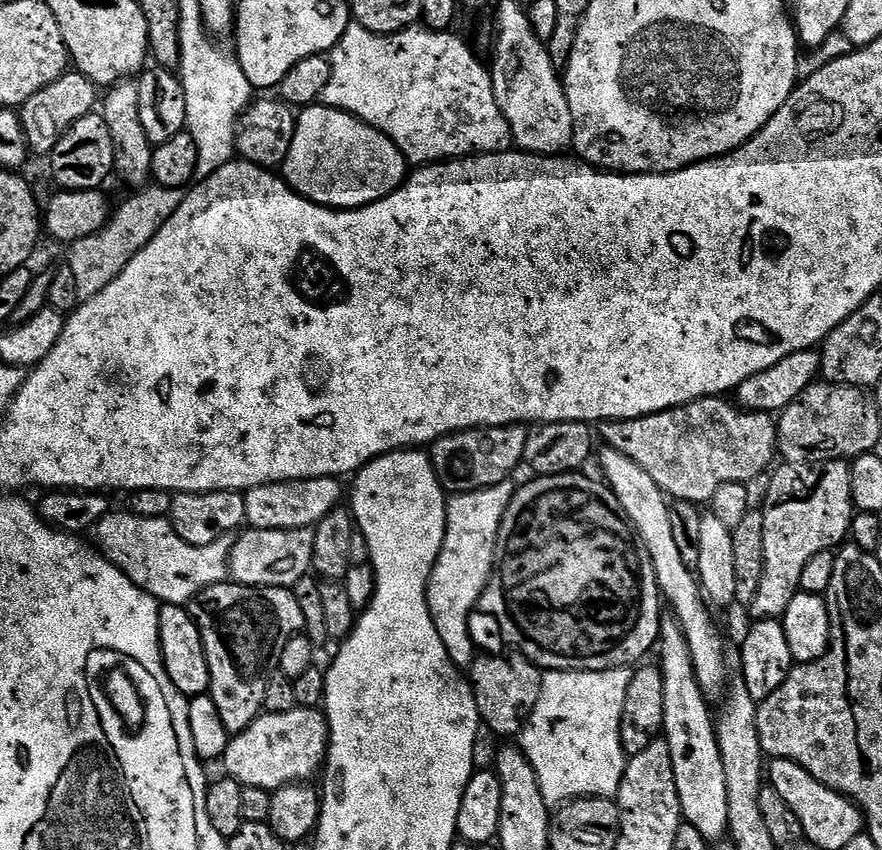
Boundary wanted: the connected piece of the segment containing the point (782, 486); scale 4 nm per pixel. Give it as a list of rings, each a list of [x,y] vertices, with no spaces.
[[[828,460],[825,464],[813,465],[784,462],[781,465],[780,469],[777,467],[771,473],[773,476],[768,484],[768,497],[762,505],[766,530],[766,566],[762,574],[762,586],[758,588],[758,594],[750,606],[750,612],[753,612],[756,620],[775,620],[783,617],[786,606],[790,606],[797,592],[801,591],[800,579],[806,564],[819,552],[835,549],[841,542],[849,539],[854,515],[850,490],[852,469],[849,461]]]

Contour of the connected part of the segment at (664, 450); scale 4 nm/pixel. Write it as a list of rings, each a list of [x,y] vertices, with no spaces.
[[[707,396],[705,400],[695,400],[680,408],[668,408],[649,416],[603,421],[599,425],[598,436],[605,440],[603,443],[607,447],[626,454],[634,463],[642,466],[642,470],[654,478],[658,487],[670,490],[673,501],[689,500],[692,504],[700,504],[703,500],[704,503],[711,501],[718,486],[730,482],[748,484],[773,467],[772,459],[778,456],[776,426],[777,421],[767,412],[750,412],[737,406],[731,399]]]

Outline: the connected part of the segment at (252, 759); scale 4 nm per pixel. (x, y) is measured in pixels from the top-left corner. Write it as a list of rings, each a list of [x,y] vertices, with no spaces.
[[[292,706],[289,712],[262,714],[246,730],[235,733],[229,739],[228,749],[224,751],[222,765],[224,772],[245,788],[266,788],[275,790],[287,784],[311,781],[312,775],[323,769],[328,759],[328,718],[320,708],[301,708]]]

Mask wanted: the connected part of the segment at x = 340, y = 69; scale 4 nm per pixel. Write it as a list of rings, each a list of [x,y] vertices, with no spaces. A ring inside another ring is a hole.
[[[355,22],[349,23],[346,34],[336,43],[336,47],[330,53],[332,69],[330,70],[330,82],[326,82],[326,90],[322,90],[320,100],[323,107],[337,108],[339,112],[349,112],[351,116],[356,116],[364,124],[369,124],[376,128],[386,138],[390,138],[398,146],[398,150],[403,154],[405,160],[412,166],[423,166],[425,164],[438,164],[445,160],[458,160],[473,154],[483,154],[485,152],[507,152],[513,147],[514,141],[512,131],[502,114],[502,110],[496,101],[494,86],[492,85],[491,71],[483,64],[478,57],[472,53],[472,48],[460,36],[455,36],[455,31],[436,32],[427,26],[413,26],[405,28],[402,32],[395,32],[389,36],[374,34],[366,30]]]

